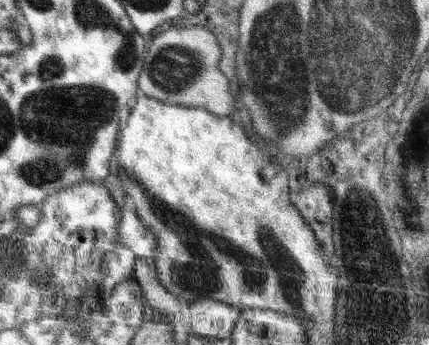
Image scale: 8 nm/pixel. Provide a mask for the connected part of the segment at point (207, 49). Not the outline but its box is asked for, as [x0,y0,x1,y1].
[137,26,236,117]

